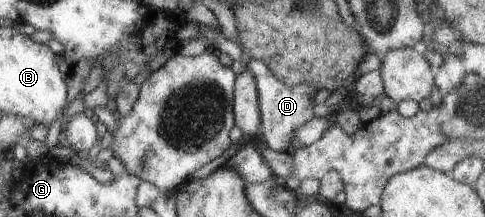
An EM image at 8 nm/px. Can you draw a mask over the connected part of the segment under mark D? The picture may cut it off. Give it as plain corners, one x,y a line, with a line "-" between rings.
251,60
245,68
254,77
259,110
259,138
270,150
292,152
293,154
296,150
289,148
292,133
299,126
314,118
312,96
317,90
308,83
298,83
294,86
285,85
262,61

